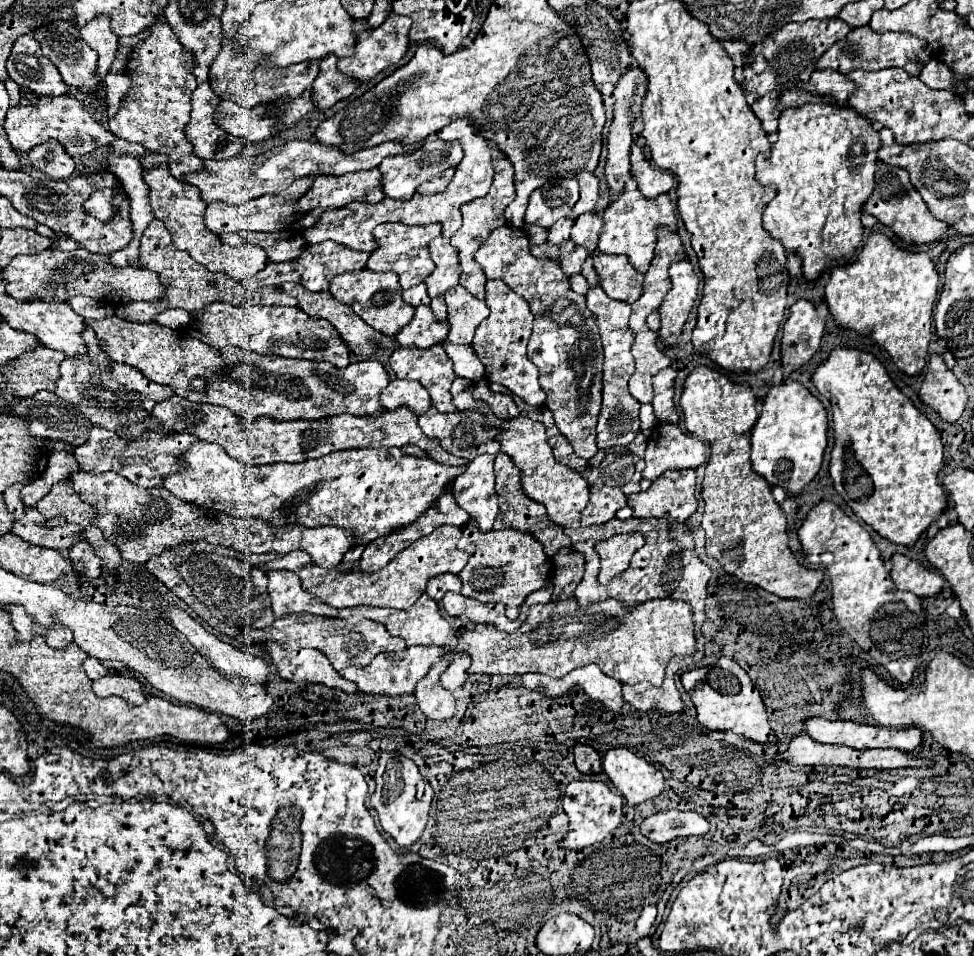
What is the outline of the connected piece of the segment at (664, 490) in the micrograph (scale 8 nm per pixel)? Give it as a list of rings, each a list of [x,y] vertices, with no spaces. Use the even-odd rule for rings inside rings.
[[[665,471],[647,491],[627,497],[633,517],[665,517],[669,523],[685,523],[697,511],[695,471]]]

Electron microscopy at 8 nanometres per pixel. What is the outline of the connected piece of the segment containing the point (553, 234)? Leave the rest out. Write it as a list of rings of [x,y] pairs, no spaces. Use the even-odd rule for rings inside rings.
[[[569,217],[559,219],[559,221],[549,229],[549,245],[567,241],[567,239],[569,239],[569,231],[571,231],[571,227],[573,227],[573,223],[575,223],[575,219],[569,219]]]

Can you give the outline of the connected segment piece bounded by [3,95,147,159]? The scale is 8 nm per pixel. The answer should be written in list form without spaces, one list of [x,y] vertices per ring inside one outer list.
[[[21,95],[19,105],[9,107],[5,123],[3,123],[3,129],[5,129],[5,133],[9,137],[9,143],[11,143],[11,147],[15,151],[29,151],[35,145],[53,139],[53,141],[61,143],[61,147],[65,147],[65,151],[71,157],[75,157],[75,155],[87,155],[87,153],[91,153],[91,151],[95,151],[99,147],[113,147],[113,151],[117,155],[131,153],[137,159],[143,153],[147,153],[145,147],[141,147],[137,143],[123,141],[123,139],[111,135],[111,131],[107,131],[99,121],[95,121],[85,111],[85,107],[81,105],[81,101],[77,101],[71,95],[61,95],[61,97],[41,95],[41,97],[33,97],[33,99]]]

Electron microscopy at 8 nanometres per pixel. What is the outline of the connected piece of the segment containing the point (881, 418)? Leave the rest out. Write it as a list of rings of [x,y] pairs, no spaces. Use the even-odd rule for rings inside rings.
[[[845,347],[833,349],[829,359],[813,373],[813,385],[831,401],[835,447],[829,473],[837,493],[881,537],[913,547],[921,533],[949,507],[937,479],[945,465],[937,429],[893,385],[885,367],[869,353]]]

